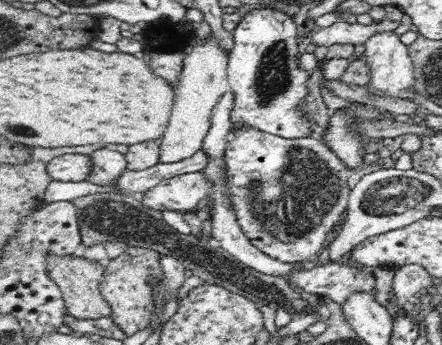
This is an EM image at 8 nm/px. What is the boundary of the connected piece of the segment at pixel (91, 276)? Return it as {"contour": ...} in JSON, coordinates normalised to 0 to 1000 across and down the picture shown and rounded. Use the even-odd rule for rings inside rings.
{"contour":[[[167,739],[109,742],[106,797],[133,829],[145,867],[152,910],[181,928],[213,928],[251,916],[251,893],[226,846],[226,820],[235,771],[226,762],[204,759],[195,748],[172,748]]]}

